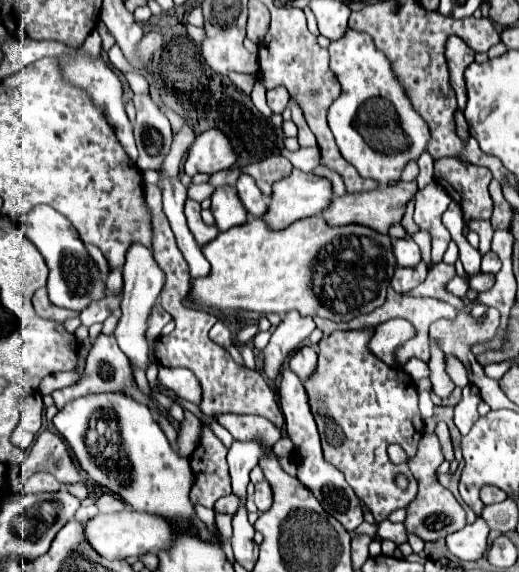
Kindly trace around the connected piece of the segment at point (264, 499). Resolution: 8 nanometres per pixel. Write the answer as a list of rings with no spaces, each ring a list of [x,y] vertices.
[[[262,480],[262,482],[256,484],[254,502],[256,502],[256,506],[258,506],[260,512],[264,512],[264,510],[268,510],[272,506],[272,488],[270,488],[270,484],[266,480]]]

